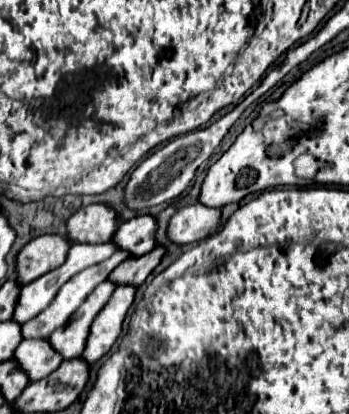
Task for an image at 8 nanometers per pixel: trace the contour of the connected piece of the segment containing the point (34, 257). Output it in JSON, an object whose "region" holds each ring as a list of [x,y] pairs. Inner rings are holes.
{"region":[[[40,235],[18,255],[18,281],[22,285],[60,267],[68,257],[70,241],[66,235]]]}

